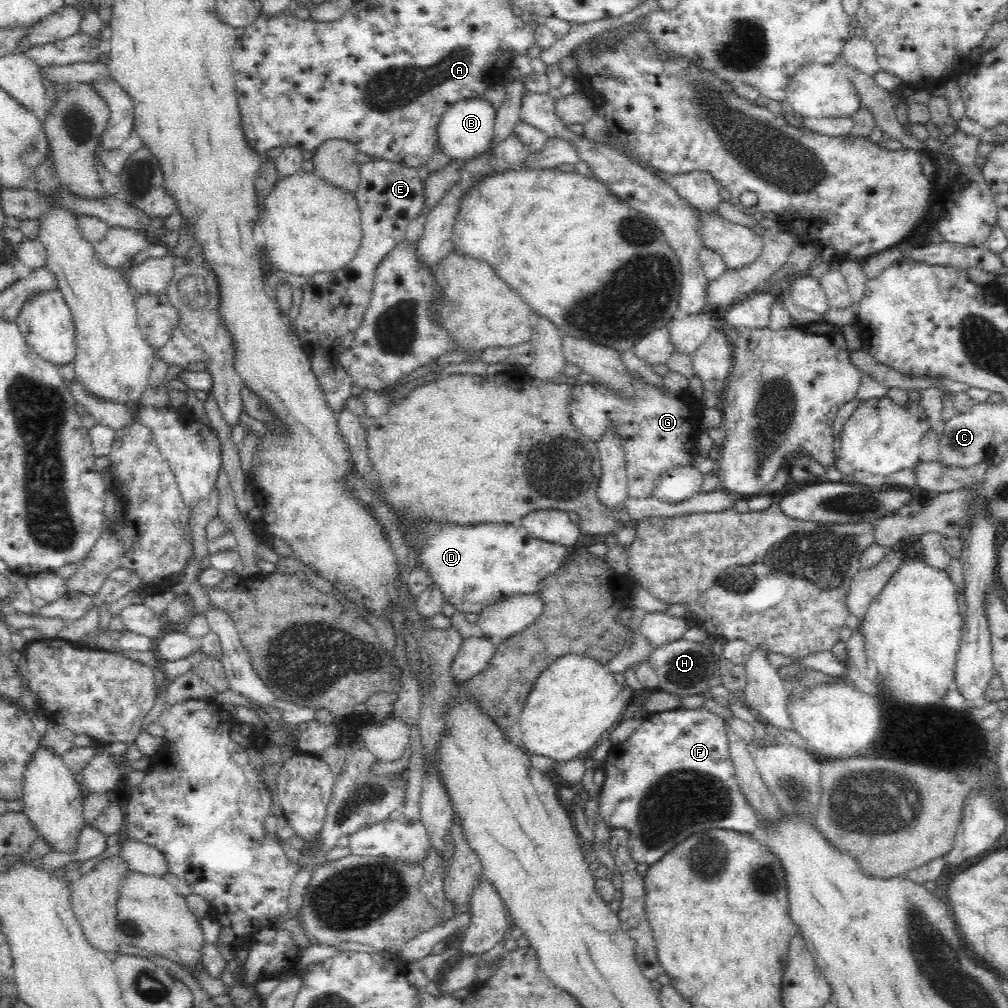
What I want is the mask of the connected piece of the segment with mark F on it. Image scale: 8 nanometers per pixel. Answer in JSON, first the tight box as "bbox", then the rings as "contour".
{"bbox":[597,707,759,864],"contour":[[[703,707],[676,708],[645,714],[635,730],[628,739],[613,745],[607,760],[602,763],[605,780],[600,788],[597,812],[608,828],[628,831],[630,856],[637,863],[654,864],[675,844],[706,829],[752,833],[758,828],[759,818],[743,796],[734,775],[734,763],[728,750],[728,729],[720,716]]]}

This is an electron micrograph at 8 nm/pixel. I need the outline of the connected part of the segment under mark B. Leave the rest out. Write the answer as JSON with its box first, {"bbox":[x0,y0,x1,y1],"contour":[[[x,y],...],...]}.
{"bbox":[436,97,496,160],"contour":[[[470,97],[451,104],[440,116],[438,126],[436,126],[439,150],[450,160],[469,160],[488,152],[489,144],[494,138],[495,114],[496,109],[490,101],[482,97]]]}

